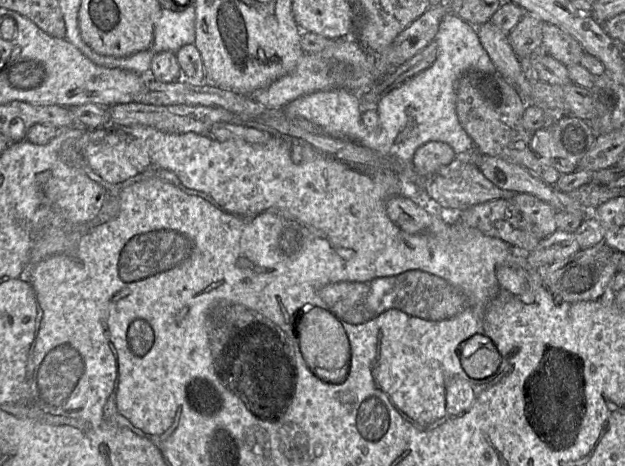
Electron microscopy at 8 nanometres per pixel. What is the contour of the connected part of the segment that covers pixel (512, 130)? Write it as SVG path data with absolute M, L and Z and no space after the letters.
M469 69L458 76L455 91L458 120L473 140L478 152L523 166L545 183L556 184L562 176L561 173L543 164L531 149L534 133L523 125L526 102L515 86L504 80L497 72L491 74L478 69Z

